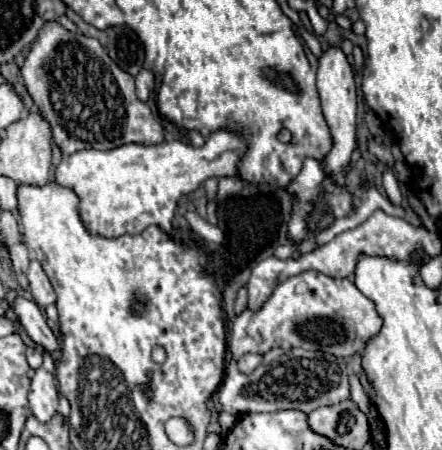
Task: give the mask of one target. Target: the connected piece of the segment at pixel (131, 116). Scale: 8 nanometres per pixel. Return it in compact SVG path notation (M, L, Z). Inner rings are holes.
M47 21L33 41L29 55L25 57L21 77L27 93L37 105L37 111L47 119L51 127L53 143L61 149L63 155L71 155L81 149L107 151L125 143L157 145L163 141L163 127L155 121L155 117L151 117L151 109L147 107L147 103L141 103L135 95L135 79L119 69L105 53L101 43L93 37L87 37L79 31L73 33L57 21Z

